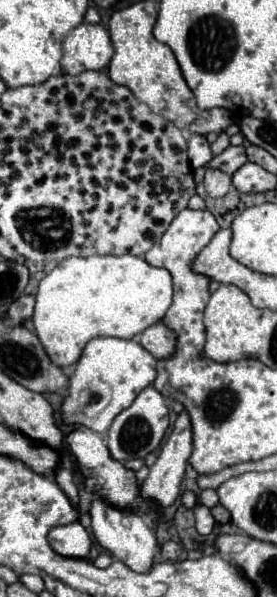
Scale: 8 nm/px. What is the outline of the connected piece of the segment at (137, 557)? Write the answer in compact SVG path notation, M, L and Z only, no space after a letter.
M94 499L92 509L90 509L90 519L92 519L94 537L116 559L120 559L124 565L128 565L136 573L148 573L152 569L154 553L156 553L158 543L156 543L154 531L144 523L144 519L138 513L134 513L134 511L124 511L122 513L120 509L108 505L106 501Z

